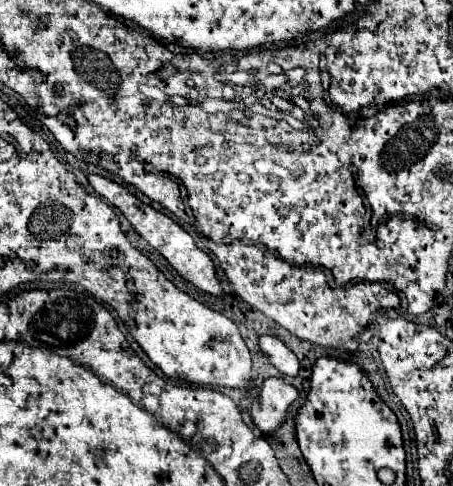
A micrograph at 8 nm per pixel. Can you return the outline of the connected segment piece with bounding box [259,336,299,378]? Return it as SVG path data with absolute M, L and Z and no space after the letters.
M261 336L259 348L263 354L269 356L269 362L283 374L295 378L299 372L299 360L297 356L275 336Z

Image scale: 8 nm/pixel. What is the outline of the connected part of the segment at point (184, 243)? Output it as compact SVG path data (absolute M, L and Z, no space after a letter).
M91 174L91 176L89 176L89 184L95 188L95 192L97 192L101 198L105 198L109 204L117 206L117 208L125 214L125 218L131 222L131 226L133 226L155 250L159 250L159 252L169 260L169 264L171 264L185 280L189 280L193 286L197 286L199 290L209 292L209 294L213 294L213 296L223 296L223 294L225 294L225 292L223 292L223 286L221 286L221 282L219 282L219 278L217 278L213 260L211 260L203 250L199 250L199 248L195 246L193 238L191 238L179 224L175 224L167 214L163 214L161 210L155 210L153 206L137 200L127 188L123 188L121 184L113 182L113 180L107 180L107 178L103 178L103 176Z

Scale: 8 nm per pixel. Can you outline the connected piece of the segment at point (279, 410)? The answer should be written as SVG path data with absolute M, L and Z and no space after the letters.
M267 378L261 386L261 396L251 406L255 426L269 434L281 428L289 406L299 398L299 392L281 378Z

